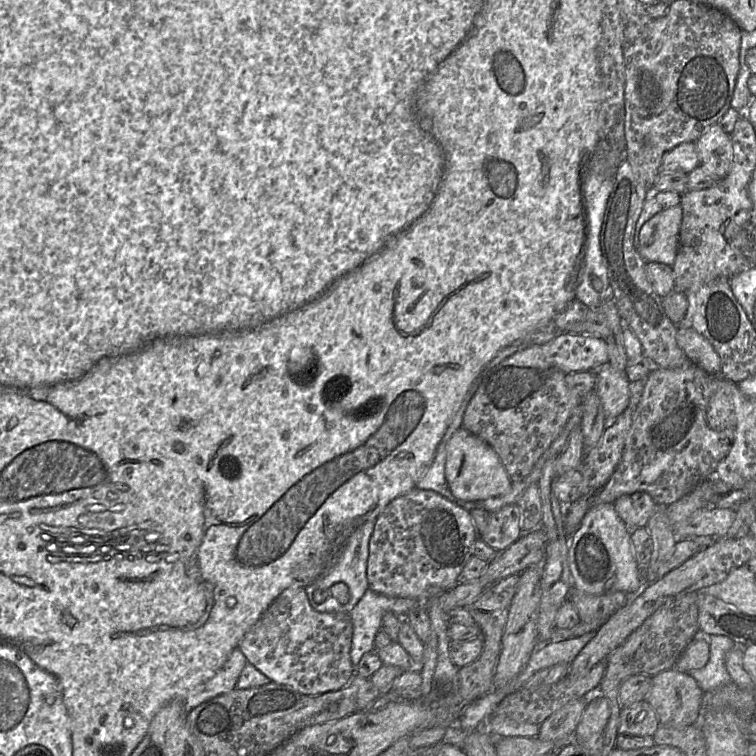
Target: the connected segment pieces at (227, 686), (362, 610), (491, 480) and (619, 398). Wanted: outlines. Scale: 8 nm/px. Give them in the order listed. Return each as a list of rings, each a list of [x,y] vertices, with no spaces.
[[[240,649],[232,650],[227,661],[216,675],[205,683],[198,685],[186,697],[184,700],[186,713],[207,700],[232,691],[246,664],[247,659]]]
[[[368,588],[350,612],[353,633],[349,656],[354,669],[365,653],[374,651],[374,639],[377,632],[382,630],[382,617],[385,613],[392,612],[399,618],[405,617],[411,609],[418,606],[425,606],[425,602],[389,597]]]
[[[465,428],[458,429],[446,446],[445,478],[452,494],[464,501],[480,501],[507,494],[512,481],[498,454],[485,441]]]
[[[608,362],[596,371],[596,392],[607,417],[607,424],[619,417],[631,404],[631,385],[625,371],[619,371]]]

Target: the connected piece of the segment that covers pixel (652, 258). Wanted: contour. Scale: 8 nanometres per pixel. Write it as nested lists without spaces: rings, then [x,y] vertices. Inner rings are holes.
[[[676,205],[663,209],[641,228],[637,251],[647,262],[672,266],[679,247],[682,224],[682,207]]]

